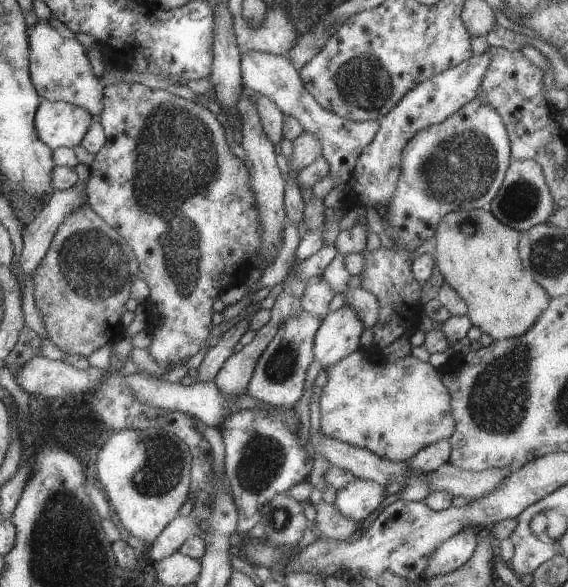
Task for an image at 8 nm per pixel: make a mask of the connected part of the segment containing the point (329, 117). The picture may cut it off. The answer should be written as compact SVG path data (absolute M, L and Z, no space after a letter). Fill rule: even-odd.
M248 51L241 56L244 86L268 97L285 114L292 116L306 131L315 134L322 143L323 155L329 164L335 186L350 180L361 152L372 142L379 131L379 121L349 121L323 109L318 101L304 88L300 73L285 55Z

